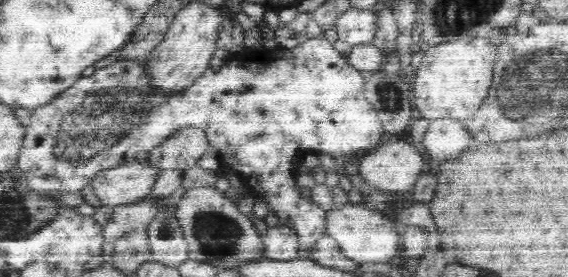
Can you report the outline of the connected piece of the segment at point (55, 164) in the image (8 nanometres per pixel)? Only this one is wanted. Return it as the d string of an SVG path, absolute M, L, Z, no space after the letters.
M324 35L311 38L298 46L291 49L286 49L278 46L269 53L255 52L253 50L245 50L242 57L230 57L219 66L210 66L207 68L196 80L193 85L185 88L182 92L171 94L170 96L163 96L159 94L159 90L155 91L151 86L147 86L147 76L143 74L143 64L133 61L117 61L107 65L107 67L97 68L95 73L88 77L77 77L75 83L63 91L59 91L55 97L51 97L49 101L43 101L41 105L33 107L33 114L30 118L30 123L26 127L27 135L25 136L23 147L19 152L17 167L23 171L24 184L28 184L34 191L42 193L46 197L47 192L52 191L67 191L79 192L89 183L91 183L94 175L103 169L115 167L136 159L137 155L142 151L153 151L166 137L169 137L179 127L185 125L196 125L206 131L209 138L210 145L218 152L221 166L232 169L240 174L240 179L250 189L252 196L261 193L268 201L268 206L271 211L277 213L280 223L285 223L289 227L295 228L299 232L299 240L301 240L301 257L308 254L309 249L316 244L316 242L325 237L327 232L327 211L321 209L312 201L302 199L301 194L295 190L296 178L293 173L296 160L301 154L315 154L324 153L329 154L333 158L342 160L347 155L352 155L356 151L362 150L367 152L380 143L380 136L384 133L381 127L379 117L375 113L373 106L367 101L364 93L364 85L368 74L363 71L355 69L349 65L348 58L345 54L340 53L331 41L328 41Z

